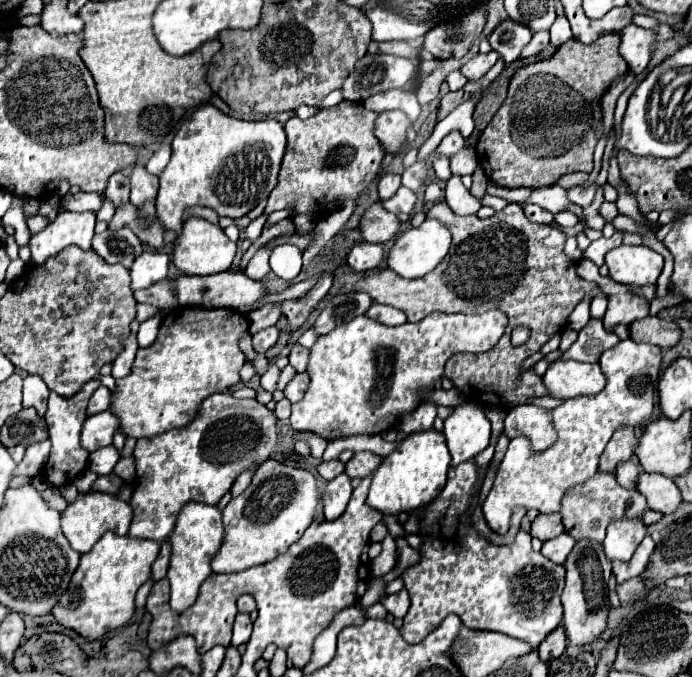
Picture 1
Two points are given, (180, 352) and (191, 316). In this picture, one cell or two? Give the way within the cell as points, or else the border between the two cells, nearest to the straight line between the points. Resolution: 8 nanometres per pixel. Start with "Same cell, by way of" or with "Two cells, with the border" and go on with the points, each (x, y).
Same cell, by way of (174, 354)

